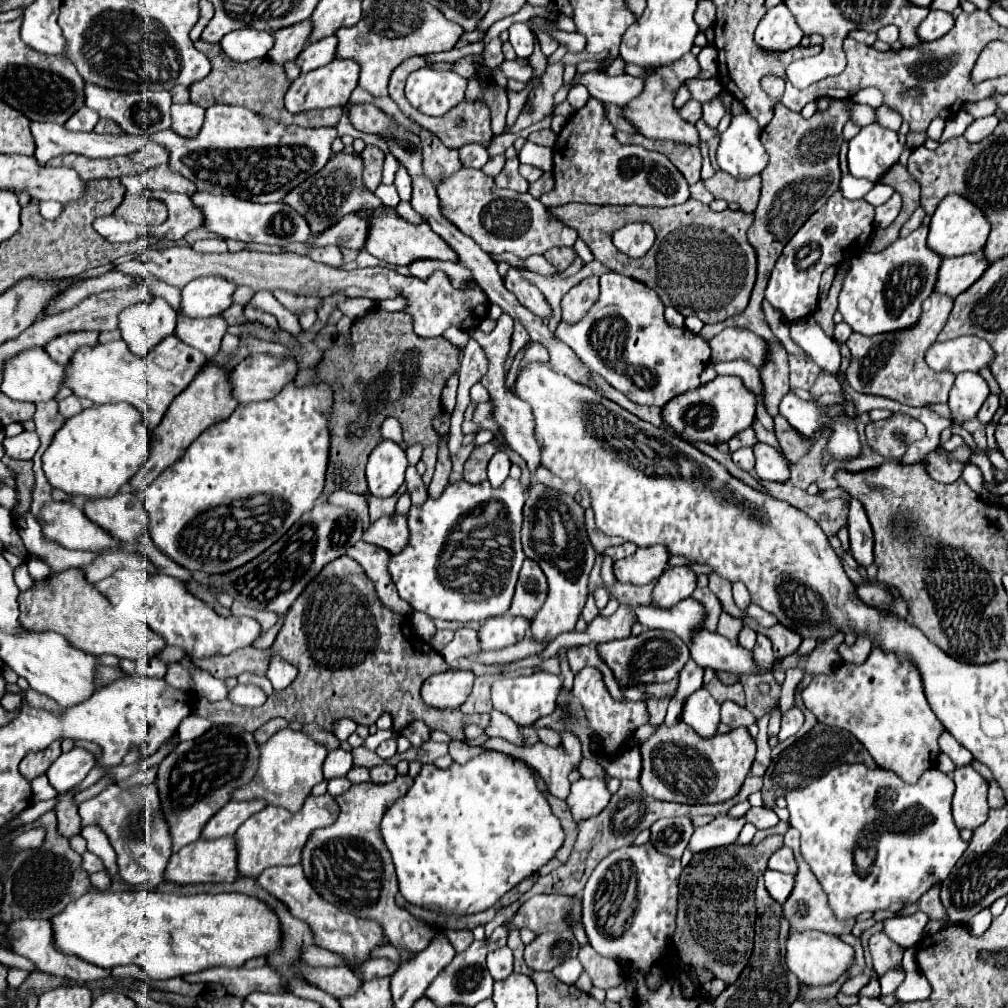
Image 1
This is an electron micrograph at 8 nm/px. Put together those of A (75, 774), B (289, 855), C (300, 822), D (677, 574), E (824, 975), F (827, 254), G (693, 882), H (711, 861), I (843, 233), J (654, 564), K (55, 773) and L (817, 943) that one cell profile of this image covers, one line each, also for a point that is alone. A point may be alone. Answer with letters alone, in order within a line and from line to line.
A K
B C
D
E L
F I
G H
J

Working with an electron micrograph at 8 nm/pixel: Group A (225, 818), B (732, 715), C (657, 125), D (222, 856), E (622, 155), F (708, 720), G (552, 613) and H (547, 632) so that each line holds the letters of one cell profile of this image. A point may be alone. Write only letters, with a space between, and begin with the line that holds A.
A
B
C
D
E
F
G H

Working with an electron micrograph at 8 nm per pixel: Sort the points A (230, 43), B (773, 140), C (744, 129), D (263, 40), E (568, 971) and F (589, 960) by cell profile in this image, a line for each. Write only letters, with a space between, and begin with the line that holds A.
A D
B
C
E
F

